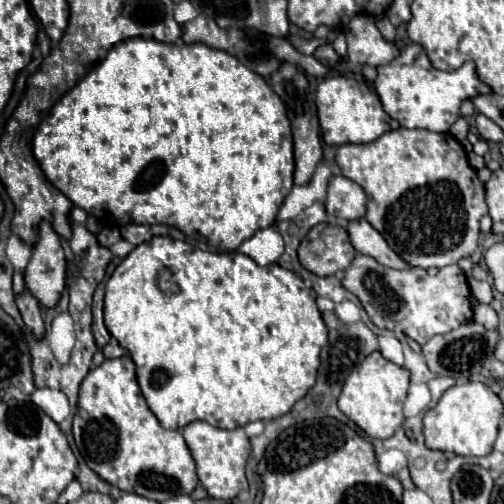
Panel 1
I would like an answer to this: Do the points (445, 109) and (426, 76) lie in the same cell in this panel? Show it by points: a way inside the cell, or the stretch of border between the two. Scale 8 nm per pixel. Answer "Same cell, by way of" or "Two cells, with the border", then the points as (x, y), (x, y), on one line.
Same cell, by way of (428, 94)

